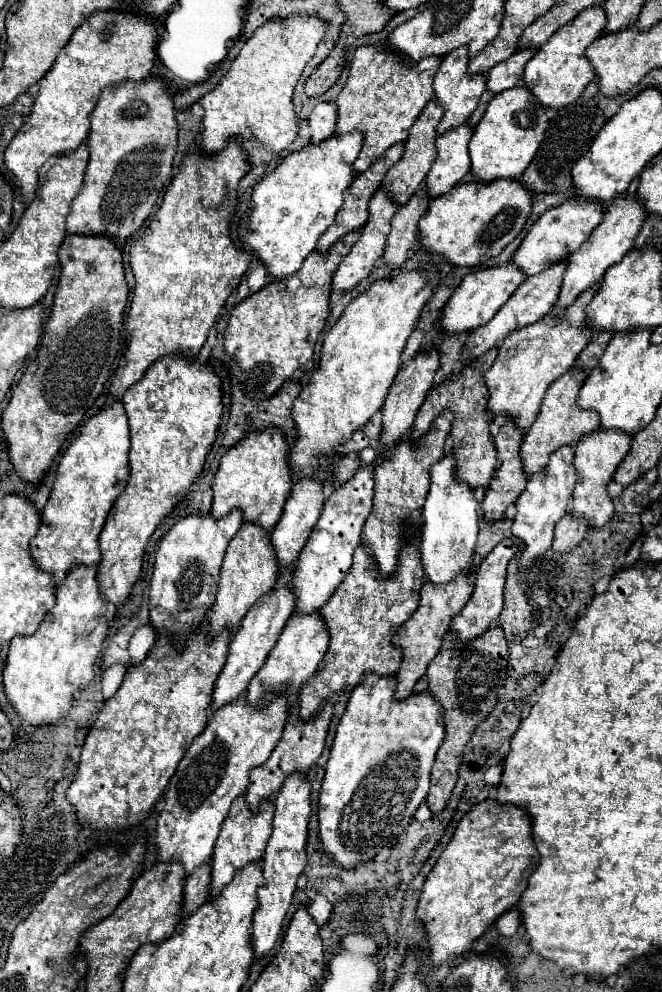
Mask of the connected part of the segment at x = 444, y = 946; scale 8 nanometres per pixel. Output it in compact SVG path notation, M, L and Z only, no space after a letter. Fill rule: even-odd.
M482 801L472 807L458 823L450 843L434 863L432 871L426 875L418 907L416 919L422 923L426 945L430 953L430 961L434 967L440 967L444 961L466 953L472 943L506 911L510 911L522 891L528 885L530 873L538 865L538 853L530 833L530 817L522 813L522 809L514 805L500 805L496 801Z

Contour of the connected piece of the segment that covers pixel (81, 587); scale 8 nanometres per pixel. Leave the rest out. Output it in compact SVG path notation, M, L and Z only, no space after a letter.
M74 567L56 591L56 605L38 631L10 641L2 683L8 703L32 727L58 725L72 709L74 695L94 677L94 663L108 633L108 605L98 593L96 567Z

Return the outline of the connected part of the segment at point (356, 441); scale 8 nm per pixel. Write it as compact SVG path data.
M356 431L356 433L352 435L352 439L348 439L348 441L338 449L338 453L340 453L340 457L342 457L342 455L346 455L346 453L350 453L350 451L362 451L364 447L368 447L370 444L371 441L364 431Z

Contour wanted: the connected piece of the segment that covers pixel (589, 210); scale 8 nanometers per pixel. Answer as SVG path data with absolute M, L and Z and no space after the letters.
M566 199L562 205L544 211L538 221L528 229L528 235L520 243L520 247L512 253L512 263L524 271L524 275L538 275L540 271L552 267L558 261L566 261L594 231L594 227L602 221L602 205L594 201L582 199Z

